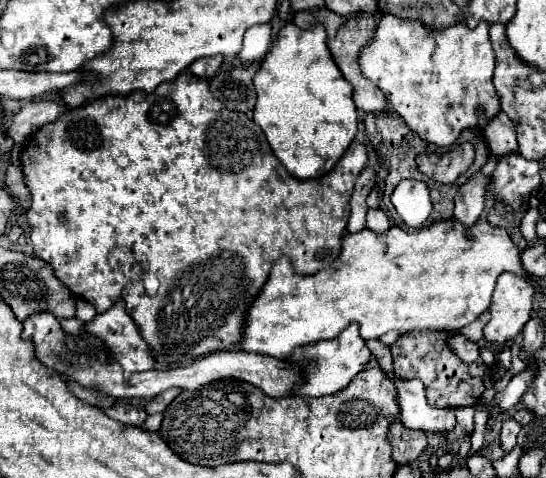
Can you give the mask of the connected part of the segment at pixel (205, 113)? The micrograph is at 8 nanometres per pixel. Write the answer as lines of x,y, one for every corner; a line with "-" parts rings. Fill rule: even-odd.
185,70
181,72
181,76
177,76
177,80
161,84
159,88
165,88
165,92
155,90
151,94
133,92
127,96
103,96
85,106
67,110
65,116
61,116
57,122
45,124
41,130
33,134
33,140
21,154
21,162
23,162
27,188
33,196
33,204
27,212
33,254
49,262
55,270
55,276
65,286
69,286
69,290
75,296
89,300
97,312
105,312
115,302
123,300
129,316
139,326
141,336
153,348
155,360
163,366
175,368
181,364
189,364
213,350
225,350
237,344
237,332
241,332
241,316
245,316
245,308
249,308
249,300
253,300
257,290
261,290
261,284
265,284
265,276
269,274
273,260
281,256
289,256
291,264
295,266
295,272
301,276
317,274
319,270
325,270
337,260
337,256
341,254
341,240
345,236
345,226
349,218
349,198
357,176
367,164
367,150
363,144
353,142
345,152
345,156
337,162
337,166
327,176
317,180
297,180
277,160
277,156
273,154
271,146
265,140
263,130
245,114
231,112
219,100
215,100
209,92
209,82
205,78
193,76
189,70
-
237,258
241,260
243,266
241,278
237,278
-
145,272
155,272
155,276
159,278
161,298
143,298

